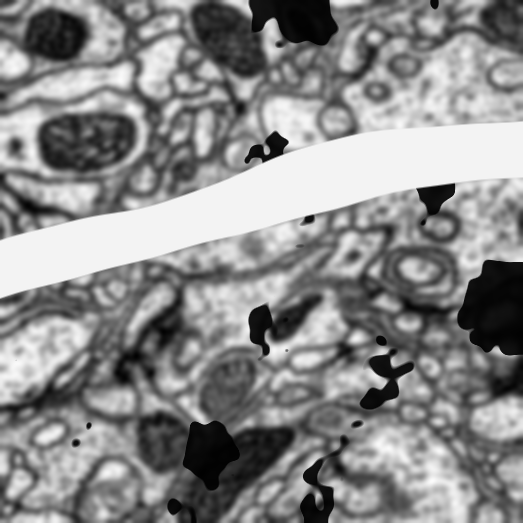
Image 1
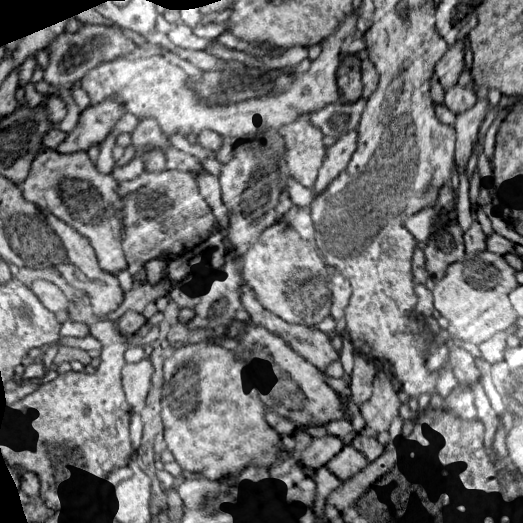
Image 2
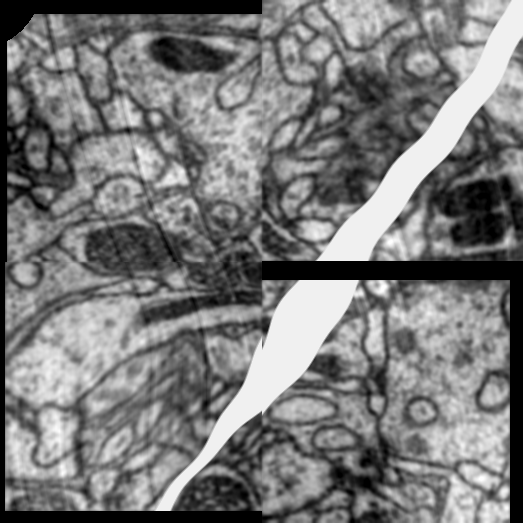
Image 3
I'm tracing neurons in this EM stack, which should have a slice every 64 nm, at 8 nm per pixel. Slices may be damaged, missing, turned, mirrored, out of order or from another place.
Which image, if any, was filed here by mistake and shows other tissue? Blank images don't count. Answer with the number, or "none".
2

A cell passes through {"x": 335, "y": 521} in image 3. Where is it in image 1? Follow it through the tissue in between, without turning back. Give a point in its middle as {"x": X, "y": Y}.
{"x": 207, "y": 70}

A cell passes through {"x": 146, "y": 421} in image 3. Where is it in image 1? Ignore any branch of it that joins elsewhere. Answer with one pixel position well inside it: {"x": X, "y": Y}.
{"x": 118, "y": 289}

